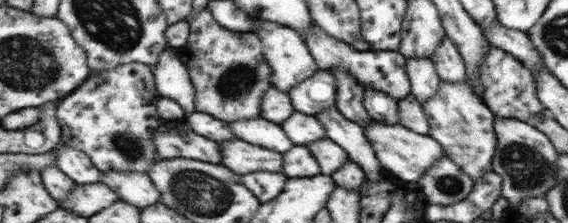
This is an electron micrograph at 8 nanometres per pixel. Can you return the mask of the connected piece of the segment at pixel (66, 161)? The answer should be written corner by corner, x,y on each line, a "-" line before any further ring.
62,143
55,148
55,153
58,154
58,158
56,158
56,167
70,176
70,178
73,178
78,185
101,182
101,170
93,164
90,156
88,156
88,154
86,154
84,151

